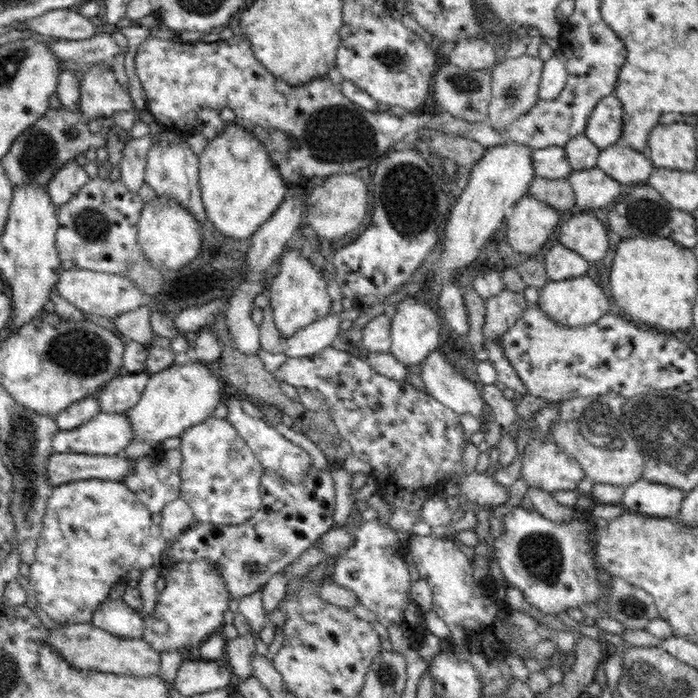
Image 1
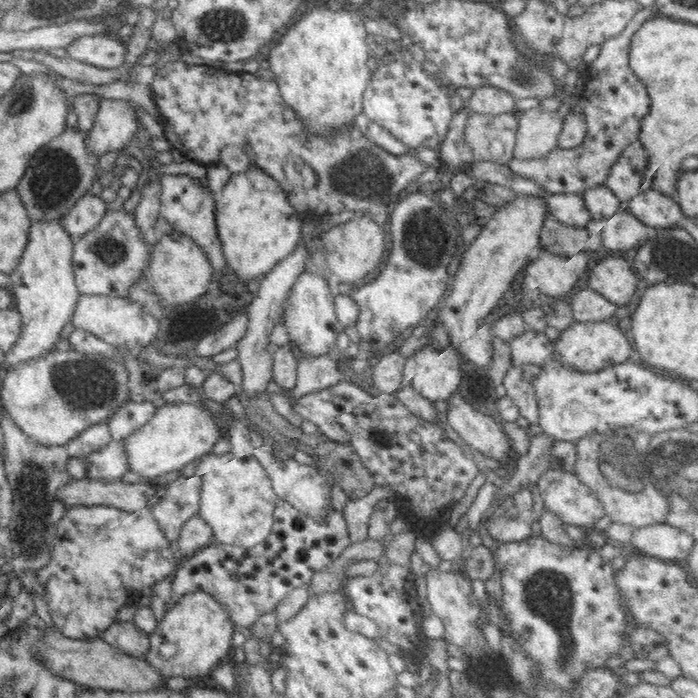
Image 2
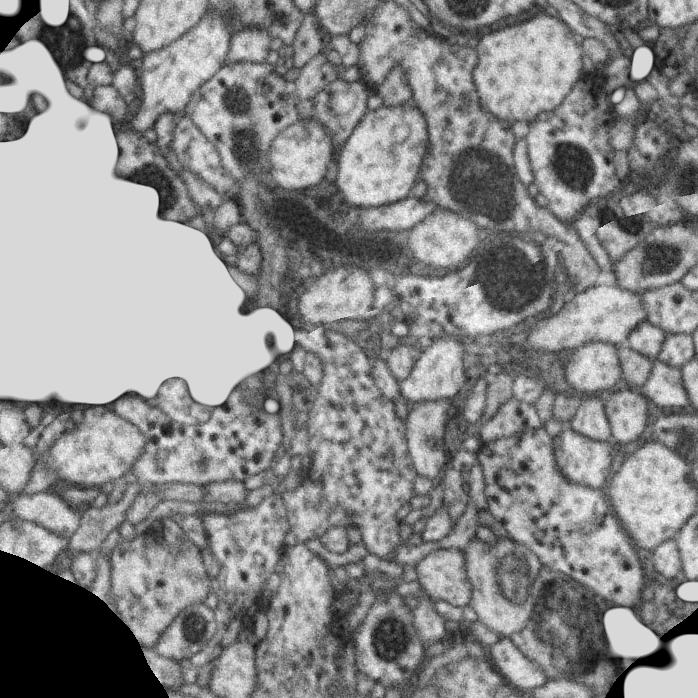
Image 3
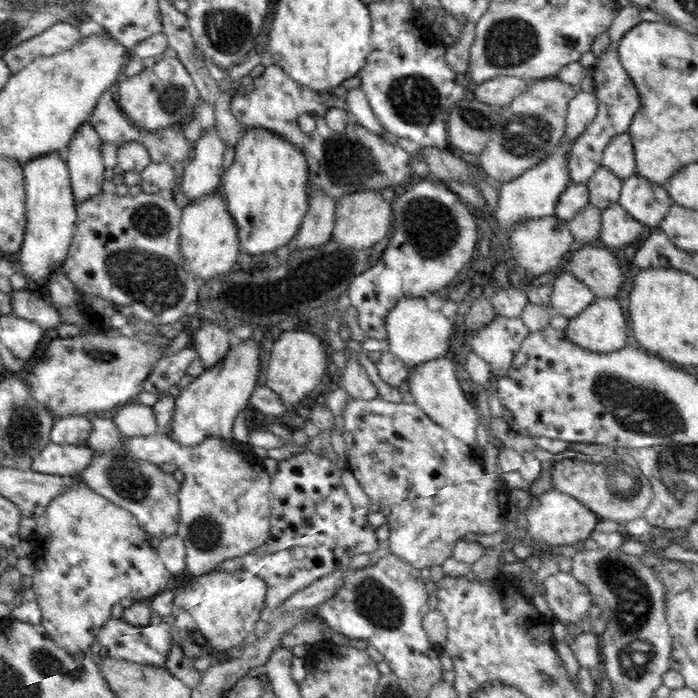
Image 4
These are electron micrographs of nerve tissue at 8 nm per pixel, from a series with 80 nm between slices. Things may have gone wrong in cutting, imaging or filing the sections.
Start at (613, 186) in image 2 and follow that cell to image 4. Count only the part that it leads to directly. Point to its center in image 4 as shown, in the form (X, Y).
(619, 157)

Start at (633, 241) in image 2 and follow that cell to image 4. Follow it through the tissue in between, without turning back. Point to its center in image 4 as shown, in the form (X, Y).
(618, 229)

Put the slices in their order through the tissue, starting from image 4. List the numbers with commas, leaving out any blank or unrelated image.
4, 3, 1, 2

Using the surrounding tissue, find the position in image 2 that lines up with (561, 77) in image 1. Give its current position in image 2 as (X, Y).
(584, 123)

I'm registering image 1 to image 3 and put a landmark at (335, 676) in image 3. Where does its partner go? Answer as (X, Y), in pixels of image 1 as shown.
(526, 620)

